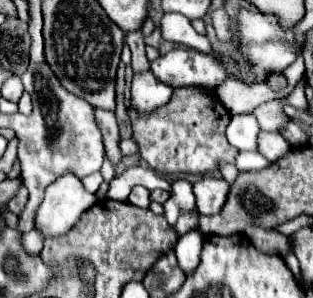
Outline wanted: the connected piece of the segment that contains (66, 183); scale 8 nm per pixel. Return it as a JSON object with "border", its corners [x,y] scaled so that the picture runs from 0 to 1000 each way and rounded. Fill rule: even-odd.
{"border":[[[204,584],[147,631],[141,678],[128,685],[128,698],[115,711],[115,765],[134,772],[141,792],[211,785],[224,772],[224,758],[236,758],[236,745],[249,745],[256,718],[300,685],[307,685],[307,658],[275,644],[262,604],[243,584]]]}

